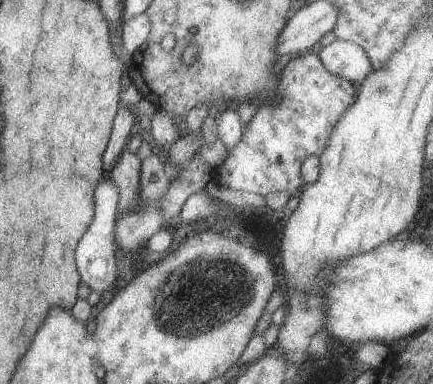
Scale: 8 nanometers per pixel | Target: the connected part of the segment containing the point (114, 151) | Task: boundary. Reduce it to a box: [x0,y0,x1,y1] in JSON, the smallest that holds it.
[102,106,138,175]

